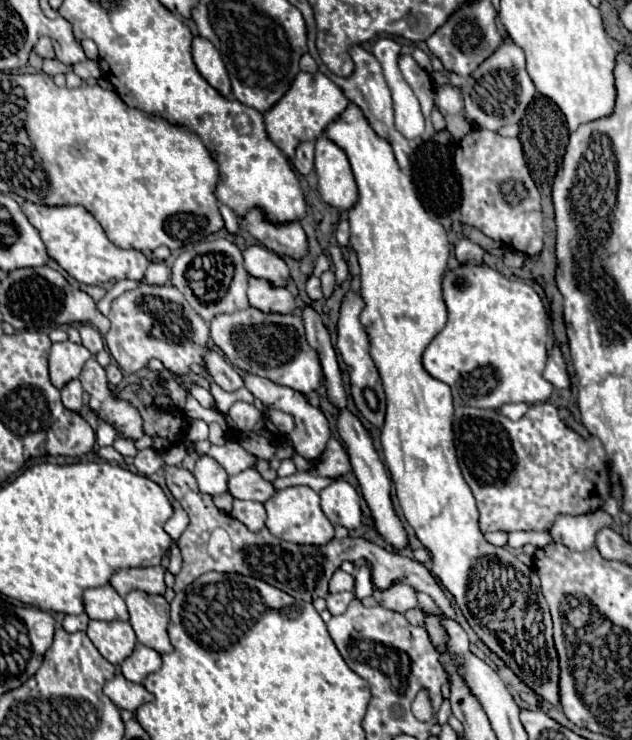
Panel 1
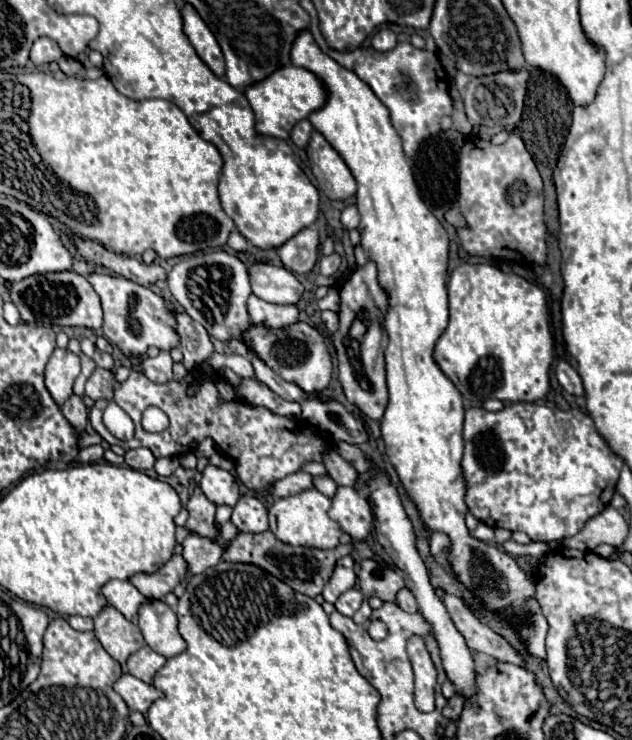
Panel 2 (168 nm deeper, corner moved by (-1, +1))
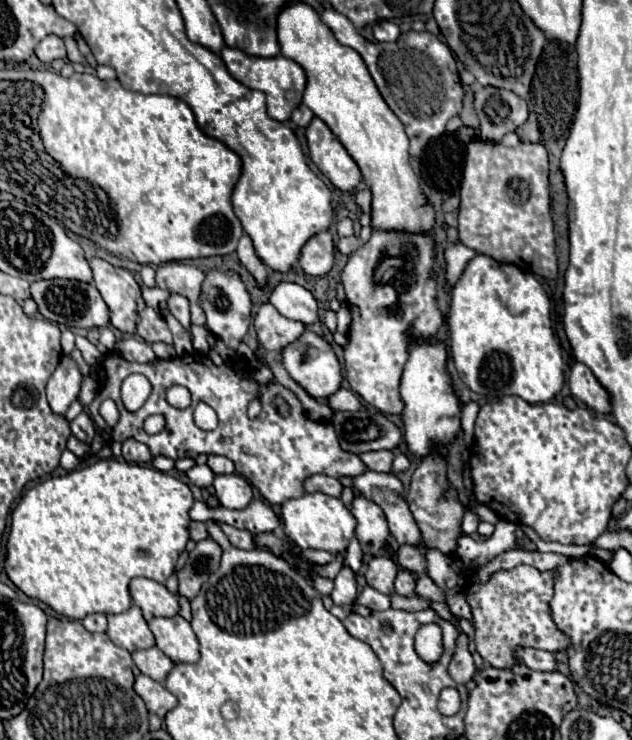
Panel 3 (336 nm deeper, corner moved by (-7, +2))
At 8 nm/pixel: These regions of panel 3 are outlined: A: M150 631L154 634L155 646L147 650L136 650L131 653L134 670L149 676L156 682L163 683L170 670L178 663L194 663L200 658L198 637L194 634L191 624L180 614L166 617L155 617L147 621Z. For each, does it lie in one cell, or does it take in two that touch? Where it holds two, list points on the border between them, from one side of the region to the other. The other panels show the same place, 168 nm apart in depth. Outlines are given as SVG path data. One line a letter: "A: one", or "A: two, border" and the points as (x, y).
A: two, border (155, 646), (159, 647), (175, 663)

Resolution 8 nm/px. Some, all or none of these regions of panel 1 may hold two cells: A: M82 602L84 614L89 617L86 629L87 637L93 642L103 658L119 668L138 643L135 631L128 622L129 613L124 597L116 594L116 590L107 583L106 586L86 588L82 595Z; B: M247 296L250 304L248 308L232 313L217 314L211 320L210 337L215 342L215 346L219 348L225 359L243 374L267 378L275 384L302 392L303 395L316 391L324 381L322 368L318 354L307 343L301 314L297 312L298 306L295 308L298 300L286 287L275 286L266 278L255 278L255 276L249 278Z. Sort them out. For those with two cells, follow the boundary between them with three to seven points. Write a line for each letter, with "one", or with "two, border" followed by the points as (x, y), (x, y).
A: two, border (89, 619), (105, 621), (120, 619), (127, 621)
B: two, border (250, 305), (257, 306), (262, 311), (276, 311), (278, 313), (296, 312)

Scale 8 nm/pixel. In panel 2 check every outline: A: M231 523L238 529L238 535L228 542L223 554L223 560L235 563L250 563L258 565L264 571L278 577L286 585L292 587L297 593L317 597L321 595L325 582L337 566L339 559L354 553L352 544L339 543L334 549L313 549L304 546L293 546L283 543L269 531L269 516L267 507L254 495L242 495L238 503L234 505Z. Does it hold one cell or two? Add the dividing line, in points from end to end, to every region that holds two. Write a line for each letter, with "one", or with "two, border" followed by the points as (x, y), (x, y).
A: two, border (268, 530), (262, 532), (239, 532)

